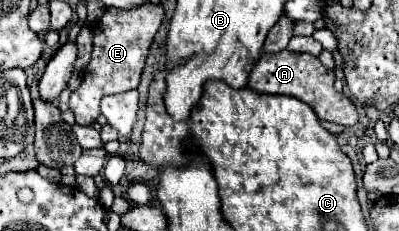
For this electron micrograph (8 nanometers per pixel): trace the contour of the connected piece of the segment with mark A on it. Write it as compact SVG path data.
M282 51L282 53L262 53L258 63L254 65L254 71L250 73L248 87L258 93L272 93L272 95L290 95L304 103L308 103L318 119L332 121L338 125L354 125L358 121L358 111L354 103L340 91L334 89L334 71L326 69L322 61L310 53L294 53L294 51Z

